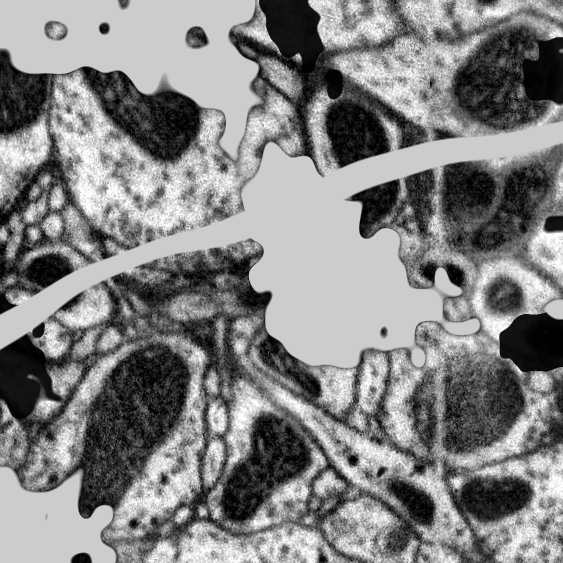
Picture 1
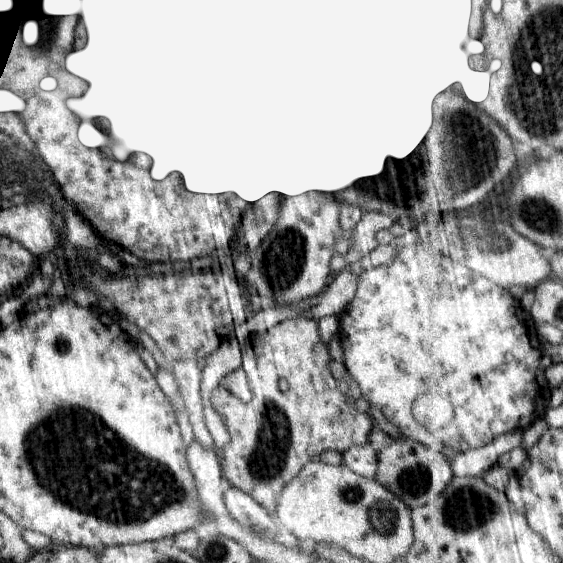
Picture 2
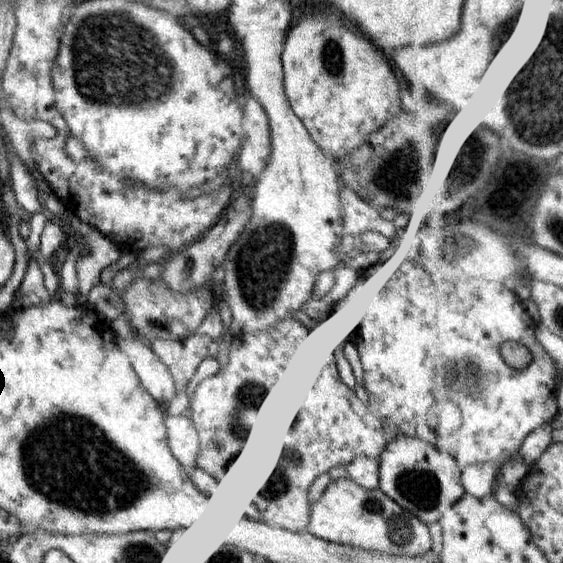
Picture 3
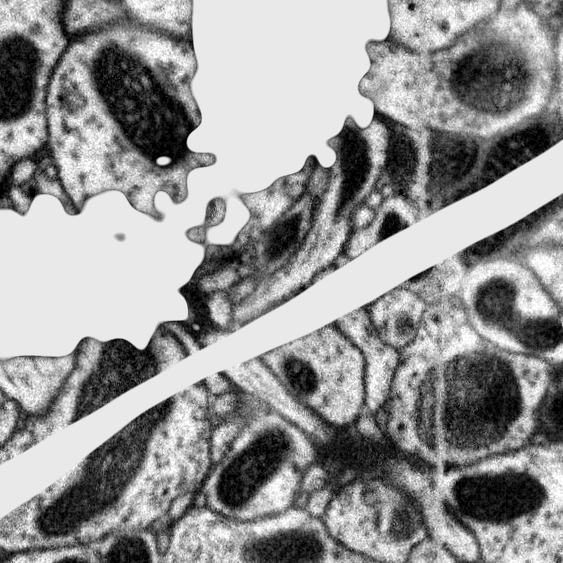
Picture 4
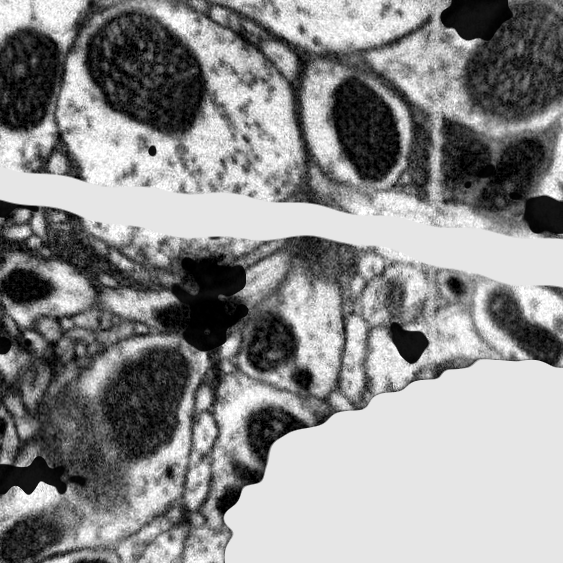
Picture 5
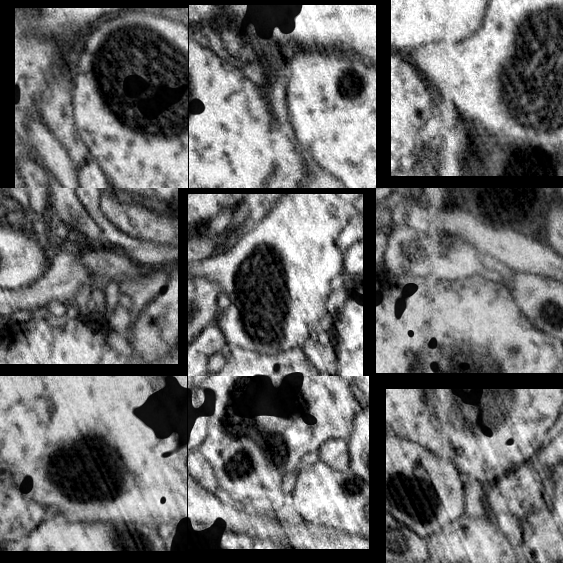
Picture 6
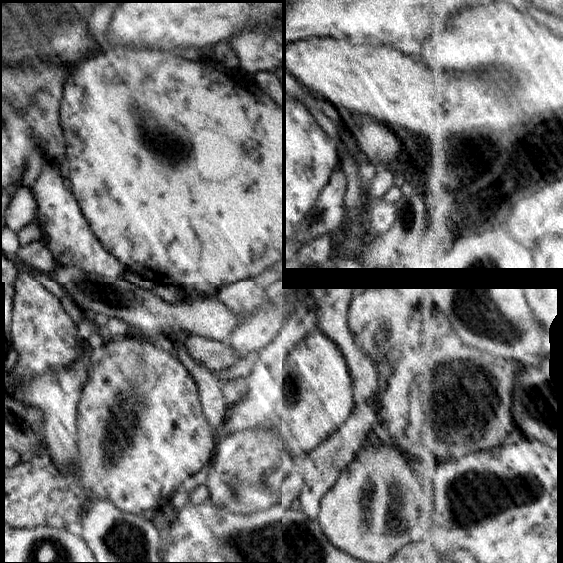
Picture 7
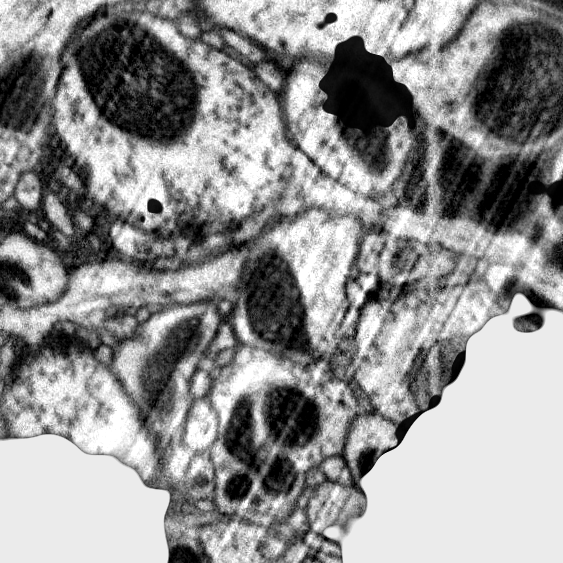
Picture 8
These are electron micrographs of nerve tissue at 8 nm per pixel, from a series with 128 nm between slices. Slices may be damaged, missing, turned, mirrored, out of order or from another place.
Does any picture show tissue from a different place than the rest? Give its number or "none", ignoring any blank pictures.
none

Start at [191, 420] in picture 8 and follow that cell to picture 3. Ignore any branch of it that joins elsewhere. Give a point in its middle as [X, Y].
[183, 439]

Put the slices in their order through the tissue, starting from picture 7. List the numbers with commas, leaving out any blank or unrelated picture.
7, 4, 1, 5, 8, 6, 3, 2

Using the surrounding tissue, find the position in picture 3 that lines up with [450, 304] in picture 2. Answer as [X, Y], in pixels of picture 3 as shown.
[454, 306]

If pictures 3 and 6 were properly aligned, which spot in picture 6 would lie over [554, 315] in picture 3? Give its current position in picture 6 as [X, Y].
[551, 311]

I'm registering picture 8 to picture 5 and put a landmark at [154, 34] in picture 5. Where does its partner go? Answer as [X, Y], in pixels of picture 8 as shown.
[150, 56]

